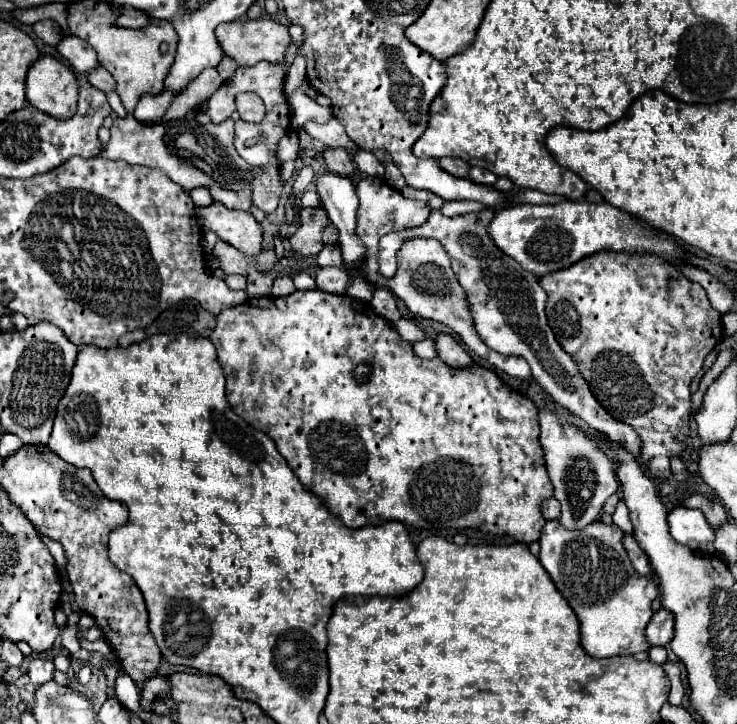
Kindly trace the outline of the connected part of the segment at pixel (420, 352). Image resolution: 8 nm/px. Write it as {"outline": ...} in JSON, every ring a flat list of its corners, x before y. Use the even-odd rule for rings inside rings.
{"outline":[[428,338,428,340,420,340,420,342,414,342,412,344,412,350,418,358,436,358,436,352,434,352,434,342]]}

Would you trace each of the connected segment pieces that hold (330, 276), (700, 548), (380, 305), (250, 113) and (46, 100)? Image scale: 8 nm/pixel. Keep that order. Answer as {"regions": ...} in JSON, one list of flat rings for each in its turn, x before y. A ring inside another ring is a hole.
{"regions":[[[326,266,326,268,318,268,316,284,320,290,332,292,332,294,344,294,344,284,348,284,348,278,344,278,344,270]],[[676,506,668,512,668,530,672,538,694,552,714,554,714,534,700,510]],[[376,290,374,298,372,298,372,308,378,316,390,320,390,322,396,322,396,320,402,320,402,314,398,312,396,308,396,302,392,300,392,292,388,290]],[[252,92,239,93,235,104,240,118,246,122,260,122,264,118,264,103]],[[52,56,38,58,26,76,26,100,48,116,72,118,78,104,76,76]]]}

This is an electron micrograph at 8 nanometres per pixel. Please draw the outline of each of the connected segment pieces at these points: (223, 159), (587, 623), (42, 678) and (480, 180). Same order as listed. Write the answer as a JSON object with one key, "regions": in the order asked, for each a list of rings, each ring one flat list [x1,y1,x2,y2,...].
{"regions":[[[128,114,126,118,116,118,110,132,112,138,106,144,106,150,100,154,102,158,160,168,184,190,192,190,198,186,208,188,214,202,220,202,232,210,248,210,252,206,254,168,234,148,232,118,224,120,222,124,200,124,198,120,190,120,190,116,184,116,166,124,142,126,138,120,134,120,132,114]],[[548,520,538,540,540,564,578,614,582,648,594,658,630,656,650,648,644,628,654,616,652,602,660,592,652,578,640,576,632,568,622,538,624,532,618,526,598,520,580,532,570,532,558,520]],[[34,656,28,662,28,676,34,684,44,684,48,680,52,680,52,672,54,672,54,664,48,658,42,656]],[[472,166,466,178,470,178,470,180,476,182,476,184,484,184,484,186,492,186,492,184,498,180,492,172,488,172,488,170,484,170,484,168,478,168,478,166]]]}

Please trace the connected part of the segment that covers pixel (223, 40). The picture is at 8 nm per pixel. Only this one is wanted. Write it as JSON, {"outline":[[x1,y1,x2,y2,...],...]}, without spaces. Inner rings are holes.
{"outline":[[258,18,258,20,236,20,236,22,228,22,228,24,220,24,216,28,216,38,224,50,226,56,234,58,238,66,254,66,262,60,272,62,272,64,280,64,280,60,284,60,284,52,290,44,290,34,288,34,288,26,284,26,278,20,272,18]]}

